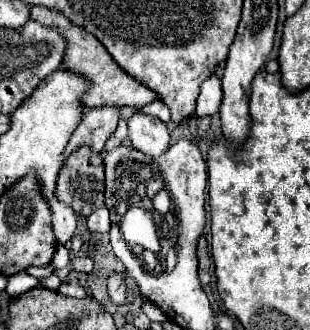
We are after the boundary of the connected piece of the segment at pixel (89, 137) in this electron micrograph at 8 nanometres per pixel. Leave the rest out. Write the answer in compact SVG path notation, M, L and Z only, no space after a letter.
M99 106L99 108L85 110L83 122L71 134L71 140L69 140L63 156L77 150L79 146L89 146L91 150L97 150L97 152L103 150L107 138L117 128L119 110L121 110L119 106Z

